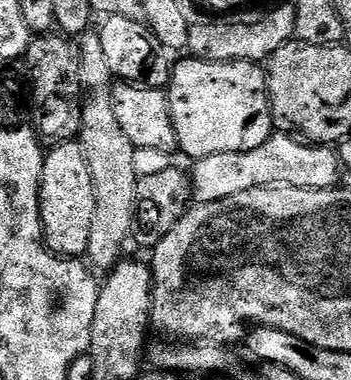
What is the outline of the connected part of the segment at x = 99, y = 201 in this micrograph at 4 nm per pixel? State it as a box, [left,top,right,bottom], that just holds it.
[77,33,139,272]

